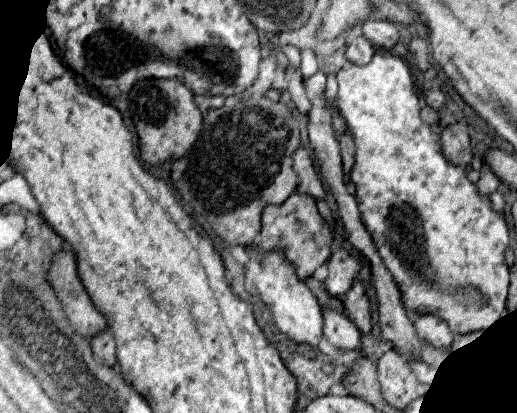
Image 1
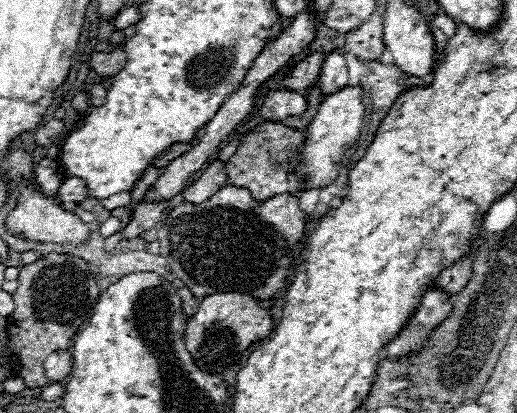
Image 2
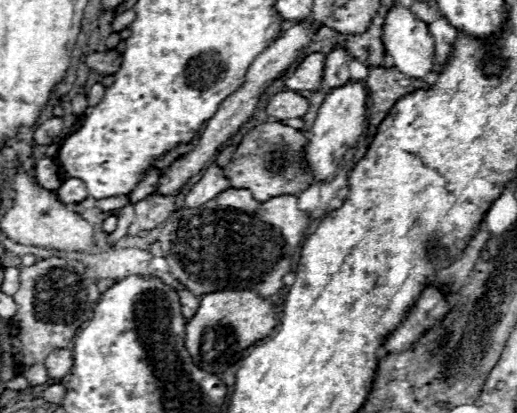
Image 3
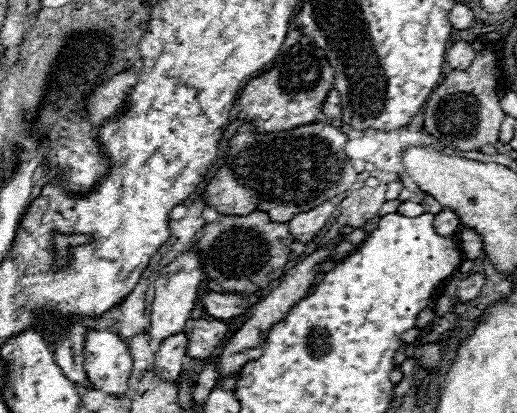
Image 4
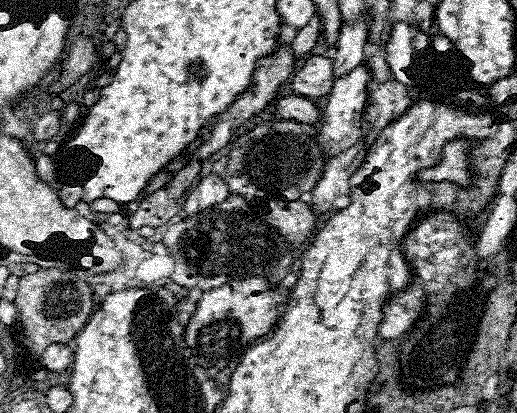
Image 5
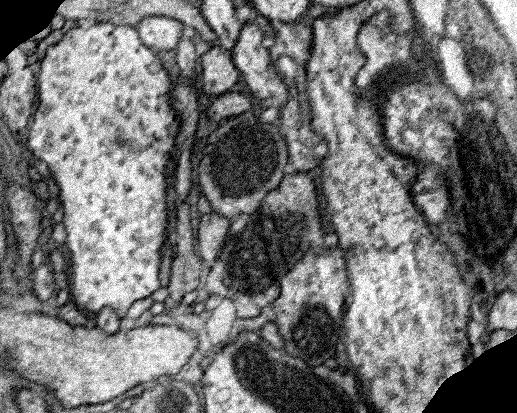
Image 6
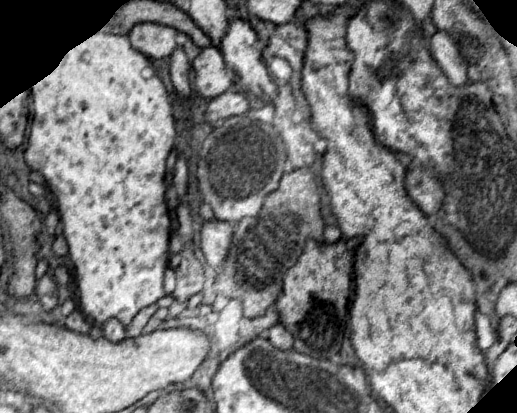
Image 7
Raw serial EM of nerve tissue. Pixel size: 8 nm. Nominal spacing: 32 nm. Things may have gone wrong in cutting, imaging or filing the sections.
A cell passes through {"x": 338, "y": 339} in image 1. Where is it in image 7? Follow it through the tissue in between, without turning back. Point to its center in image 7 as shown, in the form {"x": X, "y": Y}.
{"x": 208, "y": 7}

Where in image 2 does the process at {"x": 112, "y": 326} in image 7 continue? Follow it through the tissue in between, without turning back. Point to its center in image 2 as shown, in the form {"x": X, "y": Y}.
{"x": 72, "y": 190}

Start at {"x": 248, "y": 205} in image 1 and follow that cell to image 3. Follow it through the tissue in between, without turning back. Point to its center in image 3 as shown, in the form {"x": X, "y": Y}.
{"x": 231, "y": 243}

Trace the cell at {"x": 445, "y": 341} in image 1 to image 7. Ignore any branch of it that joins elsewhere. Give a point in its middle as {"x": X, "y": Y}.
{"x": 152, "y": 40}

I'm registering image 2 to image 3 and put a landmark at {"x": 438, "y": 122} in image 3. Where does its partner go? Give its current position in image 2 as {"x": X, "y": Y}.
{"x": 438, "y": 122}

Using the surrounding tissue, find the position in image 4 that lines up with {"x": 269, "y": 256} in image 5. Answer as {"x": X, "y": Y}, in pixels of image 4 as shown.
{"x": 248, "y": 157}

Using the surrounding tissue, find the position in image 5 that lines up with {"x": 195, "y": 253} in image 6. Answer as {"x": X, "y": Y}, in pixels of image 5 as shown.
{"x": 180, "y": 201}

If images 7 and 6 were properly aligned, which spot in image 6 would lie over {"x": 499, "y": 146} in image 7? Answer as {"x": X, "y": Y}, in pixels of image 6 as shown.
{"x": 502, "y": 160}

